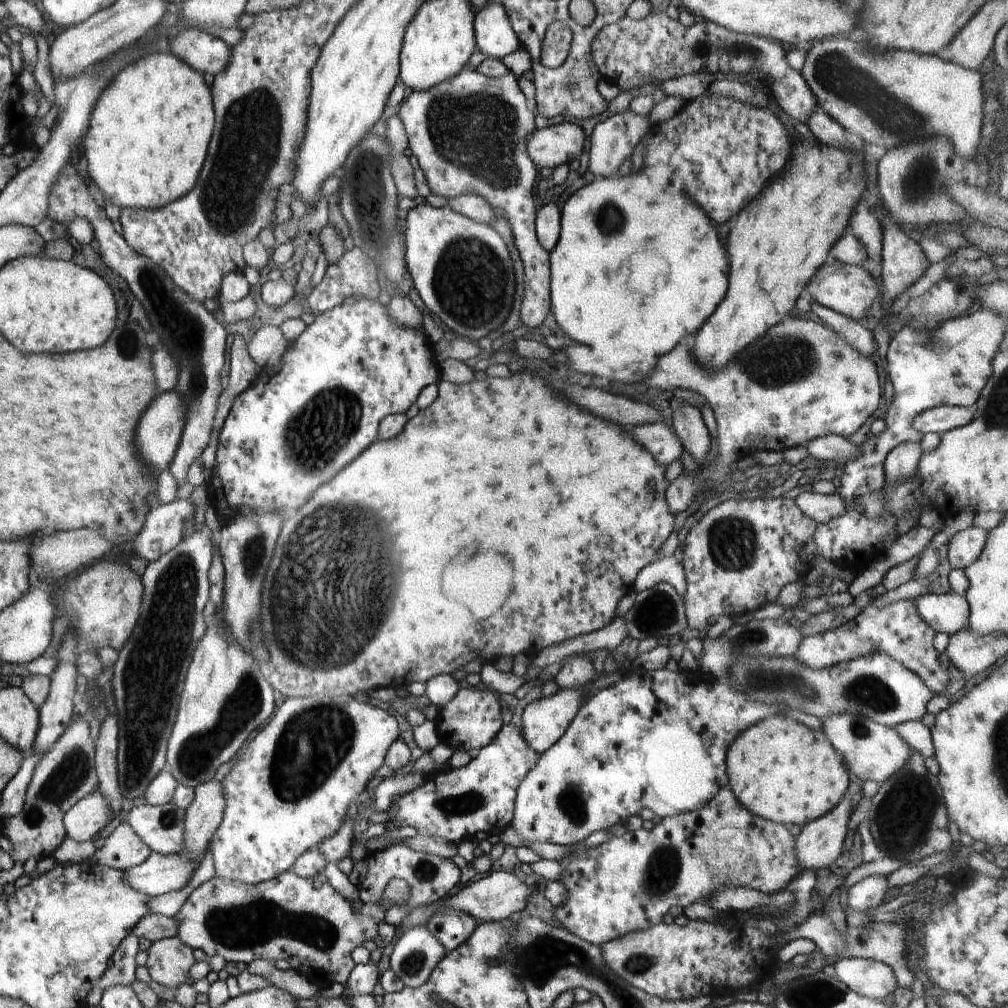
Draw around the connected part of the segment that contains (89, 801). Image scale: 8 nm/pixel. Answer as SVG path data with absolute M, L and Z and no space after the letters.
M97 789L67 810L63 824L67 838L84 843L95 840L112 818L109 803Z

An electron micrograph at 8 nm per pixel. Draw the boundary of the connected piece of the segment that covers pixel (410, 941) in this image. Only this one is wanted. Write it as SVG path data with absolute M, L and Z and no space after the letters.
M426 926L405 930L395 943L390 969L410 989L426 985L437 963L446 956Z

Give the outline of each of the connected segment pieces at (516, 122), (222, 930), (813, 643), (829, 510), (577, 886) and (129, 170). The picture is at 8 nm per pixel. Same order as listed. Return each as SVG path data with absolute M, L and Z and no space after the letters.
M464 68L454 78L444 80L426 92L408 92L400 103L396 124L402 125L411 155L416 156L429 190L435 195L456 197L469 193L484 198L488 205L502 214L510 225L514 244L524 263L524 296L520 306L520 320L529 329L542 325L551 311L549 253L537 238L535 221L539 203L536 200L536 165L528 157L527 141L535 130L535 114L526 104L526 97L512 73L490 78L475 69Z
M323 869L318 875L301 878L291 870L277 878L256 885L242 883L240 880L214 877L204 882L188 896L180 911L173 917L177 923L177 938L192 950L200 949L208 955L221 956L226 961L243 962L250 965L254 960L263 959L276 963L285 959L306 978L322 978L328 987L335 984L346 986L355 968L352 952L364 940L374 941L378 923L385 920L385 908L395 903L405 903L409 899L406 882L394 879L385 891L383 902L378 907L362 905L361 912L355 912L351 902L336 893L329 884Z
M898 600L880 609L869 604L856 618L838 629L815 636L804 636L792 658L810 669L826 669L864 657L872 651L887 653L914 672L934 695L942 694L949 677L938 660L940 654L933 646L936 632L918 617L915 608L914 602L910 600Z
M813 491L804 492L795 499L798 509L816 523L830 522L845 513L845 504L839 493L818 495Z
M728 786L723 787L710 803L702 806L702 810L664 817L650 831L627 831L623 836L613 837L593 848L586 848L584 842L569 848L570 854L559 861L563 869L559 882L566 887L568 898L554 908L554 918L566 931L600 948L626 934L661 924L672 906L685 909L694 903L706 905L719 891L737 887L764 895L777 894L804 870L796 859L795 838L789 827L750 814L738 803Z
M166 49L154 54L148 54L146 58L142 58L142 62L134 62L134 66L126 66L126 70L122 70L122 74L118 74L118 82L108 82L106 88L102 90L102 98L98 98L98 106L94 106L94 114L90 118L90 125L86 130L86 138L84 139L84 154L88 161L89 176L100 188L100 192L104 194L104 202L106 204L114 204L118 208L136 208L136 210L157 210L166 206L182 196L186 196L200 176L200 170L204 166L208 146L212 138L215 124L215 112L213 103L212 88L209 88L204 81L204 77L200 72L194 70L192 66L182 62L172 53L168 54Z

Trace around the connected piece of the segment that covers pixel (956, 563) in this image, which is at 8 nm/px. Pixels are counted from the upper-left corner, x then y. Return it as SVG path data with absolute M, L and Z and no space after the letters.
M971 525L957 532L948 543L948 560L952 569L964 570L980 558L988 531Z

